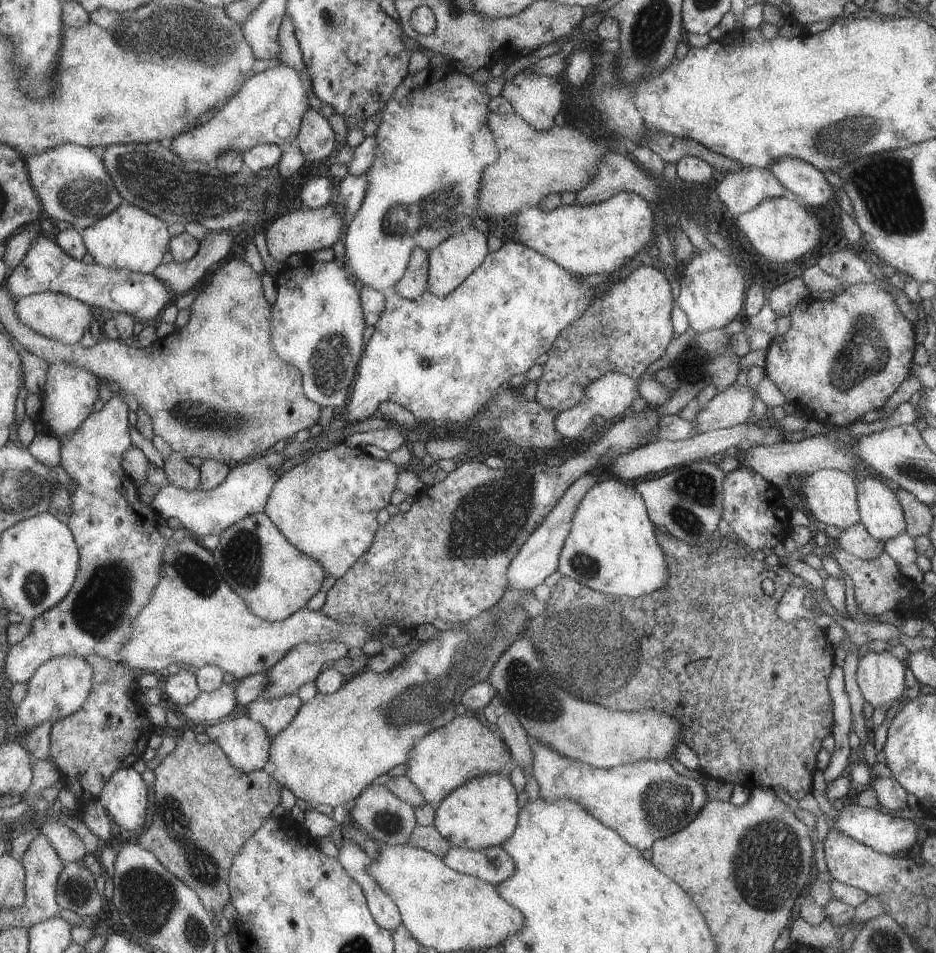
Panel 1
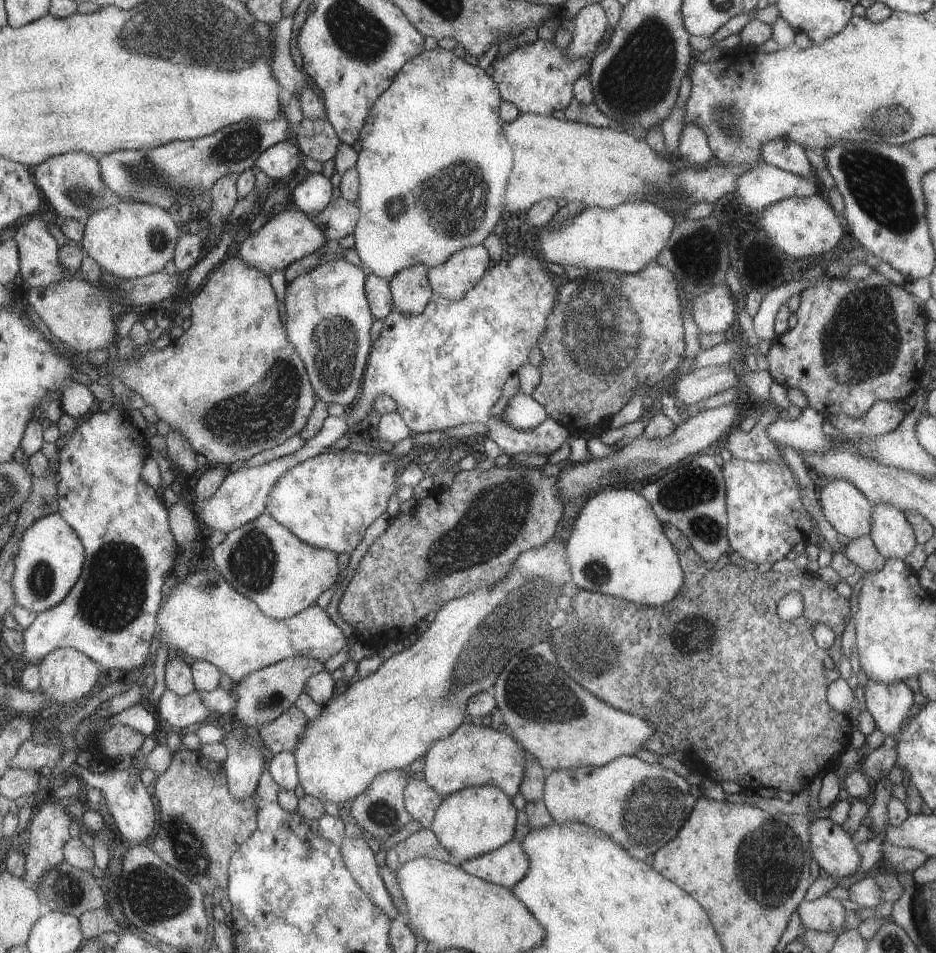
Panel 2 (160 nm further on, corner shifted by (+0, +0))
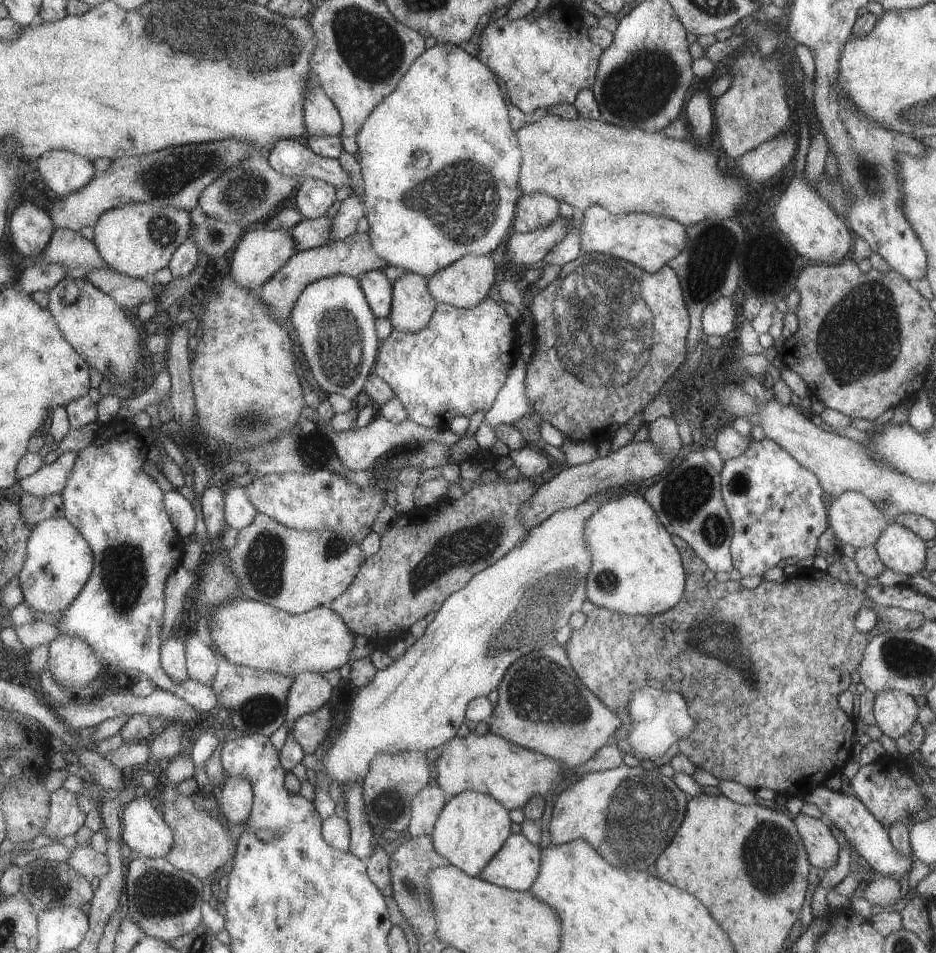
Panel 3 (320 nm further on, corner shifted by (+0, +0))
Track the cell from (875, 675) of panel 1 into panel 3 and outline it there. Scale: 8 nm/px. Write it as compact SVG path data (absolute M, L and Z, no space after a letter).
M888 690L875 693L873 716L875 724L885 736L895 740L909 732L918 720L919 708L913 697L905 693Z

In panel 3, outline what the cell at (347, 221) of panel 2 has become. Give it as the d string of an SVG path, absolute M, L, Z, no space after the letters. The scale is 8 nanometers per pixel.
M323 216L314 219L300 220L289 230L294 242L295 252L319 247L328 242L330 220Z

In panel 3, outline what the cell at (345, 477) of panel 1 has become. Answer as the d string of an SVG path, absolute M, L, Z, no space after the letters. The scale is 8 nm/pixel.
M319 466L311 473L271 473L251 480L245 490L257 513L265 513L271 520L300 531L353 535L364 526L371 526L375 514L385 505L383 492L375 482L362 489L343 475Z

